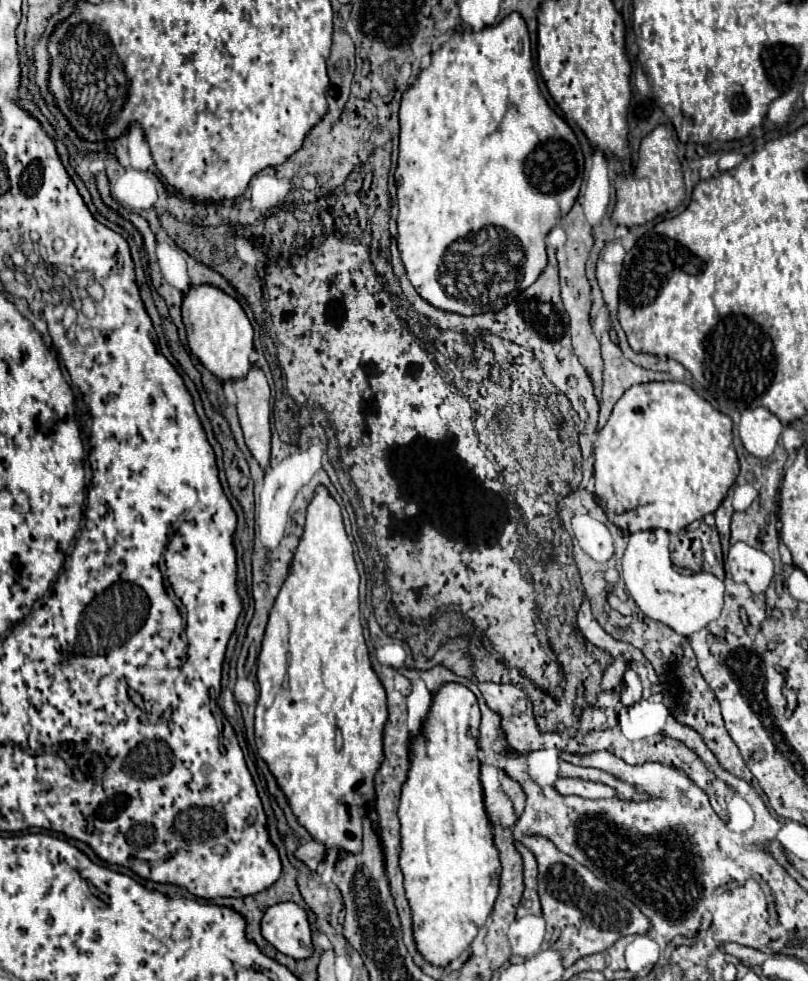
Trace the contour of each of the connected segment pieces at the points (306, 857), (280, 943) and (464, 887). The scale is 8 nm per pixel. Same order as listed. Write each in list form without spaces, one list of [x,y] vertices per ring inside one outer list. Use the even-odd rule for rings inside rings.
[[[316,841],[302,843],[300,849],[296,851],[296,857],[302,859],[308,865],[308,869],[312,869],[312,871],[318,867],[318,863],[324,859],[324,855],[326,855],[326,847]]]
[[[292,901],[267,910],[261,921],[261,933],[268,943],[288,957],[308,959],[314,955],[308,913]]]
[[[444,683],[432,697],[432,705],[422,723],[420,733],[412,739],[412,759],[398,817],[402,823],[402,853],[400,869],[404,873],[404,887],[408,903],[412,905],[414,939],[420,953],[434,965],[454,961],[478,935],[480,927],[492,913],[500,891],[500,855],[494,845],[492,823],[484,807],[484,793],[480,783],[478,761],[478,727],[480,709],[476,695],[462,683]]]

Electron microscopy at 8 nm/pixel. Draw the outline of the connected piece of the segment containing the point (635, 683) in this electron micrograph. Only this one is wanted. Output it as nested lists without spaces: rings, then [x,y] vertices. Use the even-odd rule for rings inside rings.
[[[630,669],[628,675],[624,677],[624,689],[622,689],[622,703],[624,705],[634,705],[638,699],[642,697],[642,683],[638,679],[638,675]]]

